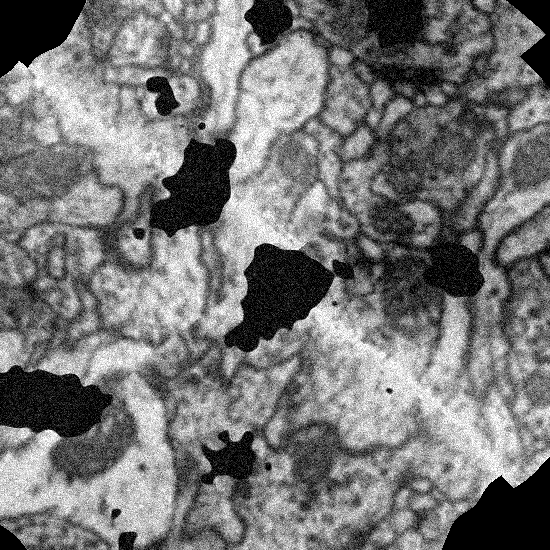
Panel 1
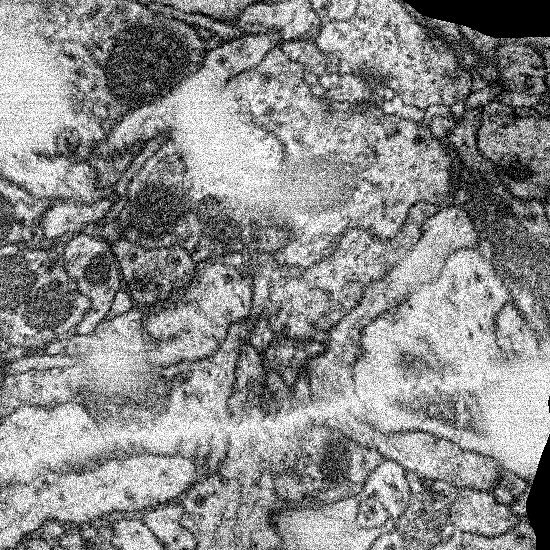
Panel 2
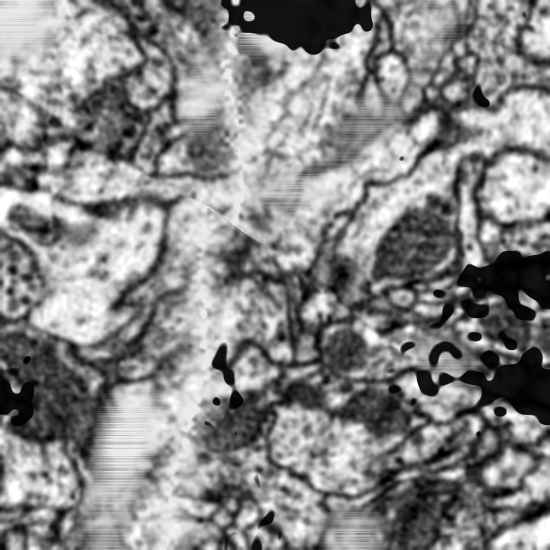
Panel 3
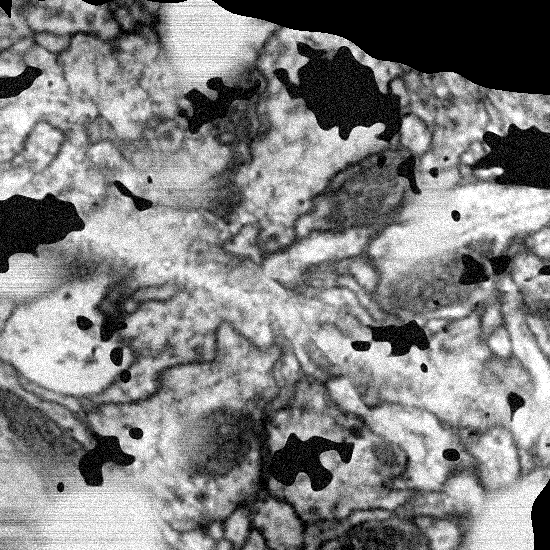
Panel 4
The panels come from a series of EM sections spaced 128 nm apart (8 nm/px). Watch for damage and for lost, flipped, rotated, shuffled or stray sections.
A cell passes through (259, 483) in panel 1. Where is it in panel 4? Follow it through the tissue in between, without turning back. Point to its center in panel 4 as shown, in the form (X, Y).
(193, 455)

